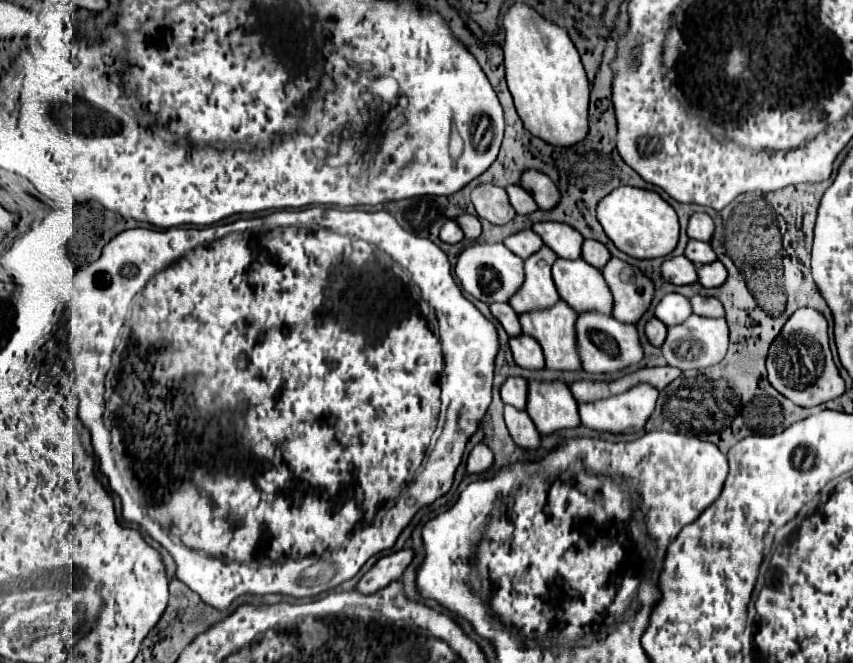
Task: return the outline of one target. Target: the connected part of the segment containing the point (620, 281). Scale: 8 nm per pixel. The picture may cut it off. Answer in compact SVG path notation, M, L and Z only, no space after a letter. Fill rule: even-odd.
M611 258L601 272L613 294L613 316L635 324L653 300L653 282L619 258Z

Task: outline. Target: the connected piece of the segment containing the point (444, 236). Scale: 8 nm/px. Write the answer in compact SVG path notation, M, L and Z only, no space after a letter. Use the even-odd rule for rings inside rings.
M449 220L449 222L445 222L445 224L441 226L441 232L439 232L439 238L441 238L443 242L449 242L449 244L455 244L455 242L463 240L463 230L461 230L461 228L457 226L457 222Z

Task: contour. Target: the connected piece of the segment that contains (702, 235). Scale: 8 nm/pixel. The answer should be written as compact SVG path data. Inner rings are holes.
M705 212L693 214L689 218L689 224L687 224L687 234L689 234L689 238L695 238L695 240L701 240L701 242L709 242L711 234L713 234L711 216L705 214Z

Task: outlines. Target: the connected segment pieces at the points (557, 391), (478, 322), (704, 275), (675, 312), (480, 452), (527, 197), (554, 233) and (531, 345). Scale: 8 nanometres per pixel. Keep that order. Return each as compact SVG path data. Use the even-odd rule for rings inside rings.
M531 380L527 396L527 414L541 434L579 426L577 402L565 382Z
M386 202L386 203L382 203L382 204L377 204L377 205L375 205L375 206L371 206L371 205L364 205L364 206L363 206L363 205L362 205L362 206L357 206L357 207L354 207L354 208L348 208L348 209L347 209L347 208L341 208L341 206L338 206L338 207L337 207L337 206L324 206L324 204L321 204L321 205L311 205L311 206L307 206L307 207L317 207L317 208L307 208L307 207L304 207L304 208L301 208L301 209L307 209L307 210L301 210L301 209L292 209L292 208L291 208L291 209L289 209L289 210L272 210L272 211L273 211L273 214L269 214L269 215L268 215L268 216L265 216L265 217L261 217L261 218L247 218L247 220L245 220L245 219L240 219L240 220L237 220L237 221L236 221L236 222L235 222L235 224L231 224L231 226L225 226L225 228L211 228L211 230L213 230L213 234L211 234L211 238L209 238L209 240L207 240L207 244L199 244L199 240L203 240L203 228L201 228L201 230L199 230L199 228L193 228L193 230L191 230L191 228L171 228L171 230L149 230L149 228L133 228L133 230L125 230L125 232L121 232L121 234L117 234L117 236L115 236L115 238L113 238L113 240L111 240L111 242L109 242L109 244L105 244L105 248L103 248L103 254L101 254L101 258L99 258L99 260L95 260L95 262L91 262L91 264L89 264L89 266L85 266L85 268L79 268L79 270L77 270L77 274L75 274L75 288L77 288L77 294L75 294L75 296L73 296L73 298L71 298L71 302L69 302L69 322L67 322L67 324L69 324L69 348L71 348L71 358L73 358L73 362L75 362L75 374L77 374L77 380L75 380L75 388L73 388L73 390L75 390L75 394L77 394L77 396L79 396L79 400L81 400L81 404L83 404L83 408L105 408L105 398L104 398L104 393L105 393L105 374L107 374L107 372L108 372L108 371L109 371L109 369L110 369L110 368L111 368L111 365L112 365L112 361L114 361L114 360L116 360L116 358L118 358L118 357L119 357L119 358L118 358L118 360L119 360L119 359L120 359L120 358L121 358L121 356L122 356L122 355L121 355L121 354L122 354L122 353L123 353L123 352L124 352L124 350L125 350L125 348L126 348L126 347L127 347L127 352L125 352L125 358L123 358L123 362L121 362L121 368L119 368L119 384L117 384L117 392L119 392L119 396L121 396L121 398L123 398L123 406L121 406L121 410L119 410L119 426L114 426L114 425L118 425L118 420L117 420L117 418L112 418L112 419L111 419L111 425L112 425L112 426L110 426L110 427L109 427L109 426L105 426L105 428L107 428L107 430L109 430L109 434L111 434L111 450L113 450L113 458L107 458L107 456L103 456L103 460L105 460L105 462L100 462L100 466L99 466L99 469L100 469L100 471L101 471L101 472L102 472L102 473L103 473L103 474L104 474L104 475L105 475L105 476L106 476L106 477L107 477L107 478L108 478L108 480L109 480L109 488L110 488L110 490L112 490L112 492L113 492L113 493L114 493L114 494L117 494L117 495L118 495L118 496L119 496L119 497L120 497L120 499L121 499L121 504L122 504L122 517L123 517L123 518L124 518L124 519L125 519L125 520L126 520L126 521L128 521L128 522L129 522L129 523L135 523L135 524L138 524L138 525L139 525L139 526L140 526L140 524L141 524L141 526L143 526L143 528L145 528L145 530L147 530L147 534L149 534L149 536L151 536L151 538L153 538L153 540L157 540L157 542L159 542L159 544L161 544L161 546L163 546L163 548L165 548L165 550L167 550L167 552L169 552L169 554L171 554L171 558L173 558L173 560L175 560L175 564L177 564L177 568L175 568L175 574L177 574L177 578L179 578L179 580L181 580L181 582L183 582L183 584L187 584L187 586L189 586L189 588L191 588L191 590L193 590L193 592L197 592L197 594L199 594L199 596L201 596L201 600L203 600L203 602L205 602L205 604L209 604L209 606L213 606L213 608L217 608L217 610L221 610L221 612L223 612L223 610L227 610L227 608L229 608L229 606L231 606L231 604L233 604L233 600L237 600L237 598L239 598L239 596L243 596L243 594L253 594L253 596L265 596L265 594L285 594L285 596L293 596L293 598L307 598L307 596L317 596L317 594L321 594L321 592L327 592L327 590L333 590L333 588L335 588L335 586L339 586L339 584L341 584L341 582L345 582L345 580L349 580L349 578L353 578L353 576L355 576L355 574L357 574L357 572L359 572L359 568L361 568L361 566L363 566L363 564L365 564L365 562L367 562L367 558L371 558L371 556L373 556L373 554L377 554L377 552L381 552L381 550L387 550L387 548L391 548L391 546L393 546L393 544L395 544L395 540L397 540L397 536L399 536L399 534L401 534L401 530L403 530L403 528L405 528L405 526L407 526L407 524L409 524L409 520L411 520L411 518L413 518L413 516L415 516L415 512L417 512L417 510L419 510L419 508L421 508L421 506L425 506L425 504L431 504L431 502L433 502L433 500L435 500L435 498L439 498L439 496L443 496L443 494L445 494L445 492L447 492L447 490L449 490L449 488L451 488L451 484L453 484L453 474L455 474L455 470L457 470L457 466L459 466L459 462L461 462L461 456L463 456L463 450L465 450L465 444L467 444L467 440L469 440L469 438L471 438L471 434L473 434L473 432L475 432L475 430L477 430L477 422L481 422L481 418L483 418L483 414L485 414L485 410L487 410L487 406L489 406L489 402L491 402L491 382L493 382L493 360L495 360L495 352L497 352L497 332L495 332L495 326L493 326L493 322L489 322L489 320L487 320L487 318L485 318L485 316L483 316L483 314L481 314L481 312L479 312L479 310L477 310L477 308L475 308L475 304L473 304L473 302L469 302L469 300L467 300L467 298L463 298L463 294L461 294L461 290L459 290L459 286L457 286L457 284L455 284L455 280L453 280L453 276L451 276L451 266L449 266L449 260L447 260L447 256L445 256L445 252L443 252L443 250L441 250L441 248L439 248L439 246L437 246L437 244L433 244L433 242L431 242L431 240L427 240L427 238L419 238L419 236L415 236L415 234L411 234L411 232L405 232L405 230L403 230L403 228L401 228L401 226L399 226L399 224L397 224L397 220L395 220L395 218L393 218L393 216L391 216L391 212L385 212L385 211L387 211L387 210L385 210L385 204L387 204L387 202ZM349 272L351 272L351 276L353 276L353 280L347 280L347 276L349 276ZM413 285L416 285L416 286L419 286L419 288L421 288L421 296L423 296L423 300L425 300L425 301L427 301L427 302L429 302L429 305L430 305L430 306L433 306L433 310L435 310L435 316L437 316L437 324L439 324L439 336L437 336L437 334L435 334L435 332L433 332L433 330L431 330L431 328L429 328L429 326L427 326L427 320L425 320L425 316L423 316L423 314L421 314L421 308L419 308L419 300L421 300L421 296L419 296L419 292L417 292L417 294L415 294L415 286L413 286ZM195 294L197 294L197 296L203 296L203 298L207 298L207 304L199 304L199 312L191 312L191 320L185 320L185 312L183 312L183 314L177 314L177 312L179 312L179 310L189 310L189 308L187 308L187 302L193 302L193 300L195 300ZM133 299L137 299L137 302L135 302L135 304L133 304L133 308L132 308L132 307L131 307L131 300L133 300ZM129 315L131 315L131 320L133 320L133 334L135 334L135 338L137 338L137 342L139 342L139 344L137 344L137 348L133 348L133 346L131 346L131 342L129 342L129 339L130 339L130 335L131 335L131 328L130 328L130 326L129 326L129 321L128 321L128 319L129 319L129 318L128 318L128 317L129 317ZM179 376L181 376L181 388L183 388L183 384L185 384L185 394L187 394L187 398L189 398L189 400L185 400L185 408L183 408L183 392L179 392ZM441 396L452 396L452 400L451 400L451 402L449 402L449 408L447 408L447 417L446 417L446 422L445 422L445 424L444 424L444 426L443 426L443 432L441 432L441 436L439 436L439 440L437 440L437 444L435 444L435 448L433 448L433 450L431 450L431 454L429 454L429 458L427 458L427 464L425 464L425 470L423 470L423 472L421 472L421 474L419 474L419 478L415 478L415 480L413 480L413 484L409 484L409 488L407 488L407 494L403 494L403 496L401 496L401 498L399 498L399 500L397 500L397 504L395 504L395 506L393 506L393 508L390 508L390 509L388 509L388 510L387 510L387 511L384 511L384 509L383 509L383 508L382 508L382 509L381 509L381 510L379 510L379 508L381 508L381 506L383 506L383 504L385 504L385 502L387 502L387 500L395 500L395 498L397 498L397 496L399 496L399 492L401 492L401 488L403 488L403 486L405 486L405 484L407 484L407 482L409 482L409 480L411 480L411 478L413 478L413 472L415 472L415 470L417 470L417 468L419 468L419 464L421 464L421 462L423 462L423 456L425 456L425 450L427 450L427 448L428 448L428 446L429 446L429 444L430 444L430 441L431 441L431 437L432 437L432 434L433 434L433 432L435 432L435 428L436 428L436 426L437 426L437 420L438 420L438 416L439 416L439 412L440 412L440 406L441 406L441 400L440 400L440 399L441 399ZM377 510L379 510L379 512L381 512L381 513L382 513L382 512L384 512L384 514L385 514L385 515L384 515L384 517L383 517L383 518L382 518L382 519L380 519L380 517L377 517L377 518L378 518L378 519L376 519L376 520L375 520L375 521L373 521L373 518L375 518L375 514L377 514ZM335 520L339 520L339 526L347 526L347 530L349 530L349 532L351 532L351 536L347 536L347 544L339 544L339 526L337 526L337 524L335 524ZM315 564L319 564L319 566L321 566L321 570L317 570L317 572L311 572L311 570L309 570L309 572L305 572L305 570L307 570L307 568L311 568L311 566L315 566Z
M715 260L713 264L703 264L697 268L697 278L699 278L699 284L705 286L705 288L717 288L719 284L725 282L727 278L727 270L725 266Z
M671 292L665 294L663 300L657 304L655 308L655 316L665 324L665 326L675 326L681 324L683 320L687 320L687 316L691 316L691 304L689 298L685 298L683 294Z
M483 442L475 444L475 448L471 450L471 454L467 458L467 472L479 474L479 472L487 470L491 464L493 464L493 452L489 450L489 446Z
M515 184L515 186L507 186L505 190L507 190L507 196L509 196L509 200L511 200L511 206L515 208L517 214L531 214L531 212L537 210L535 200L533 200L531 194L525 192L521 186Z
M537 222L533 224L533 230L543 238L543 242L563 258L579 258L581 256L581 244L583 236L575 232L575 228L561 224L561 222Z
M519 334L519 336L511 336L509 340L511 352L515 362L521 368L529 368L529 370L539 370L545 366L543 360L543 350L539 346L539 342L527 334Z

